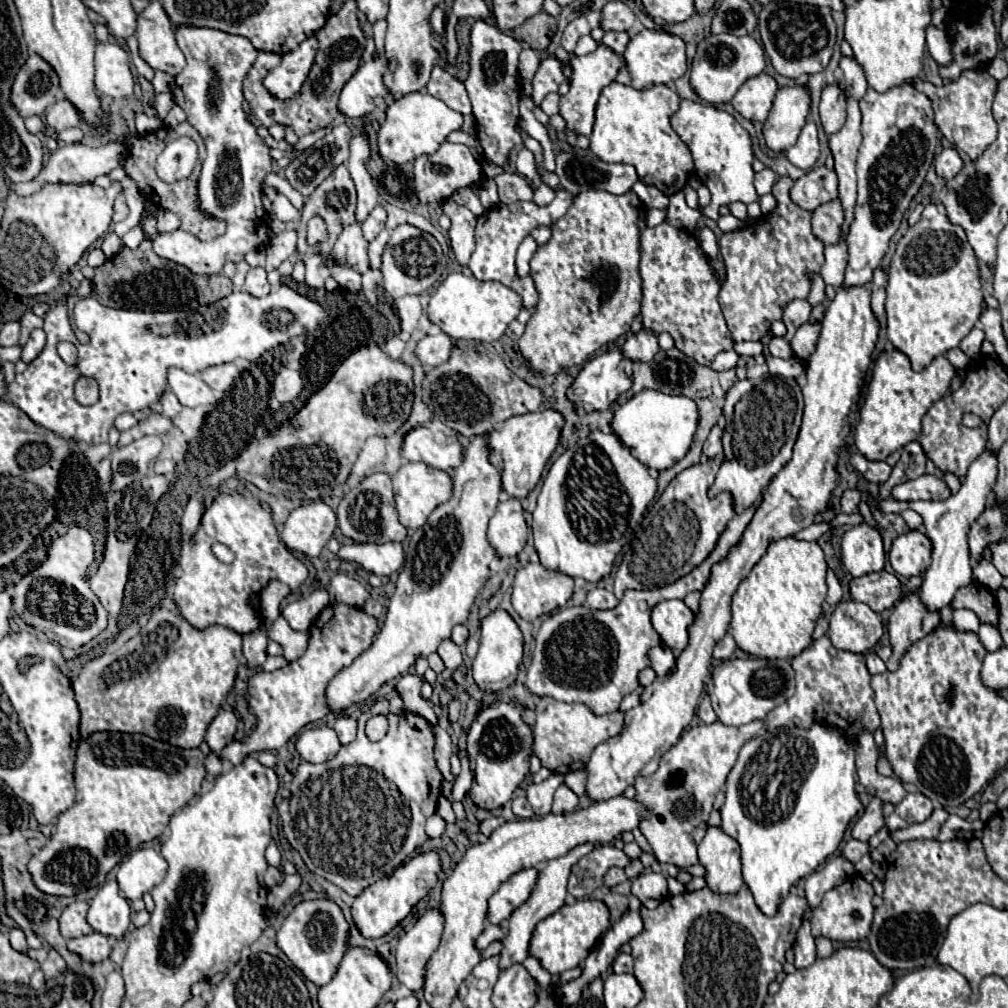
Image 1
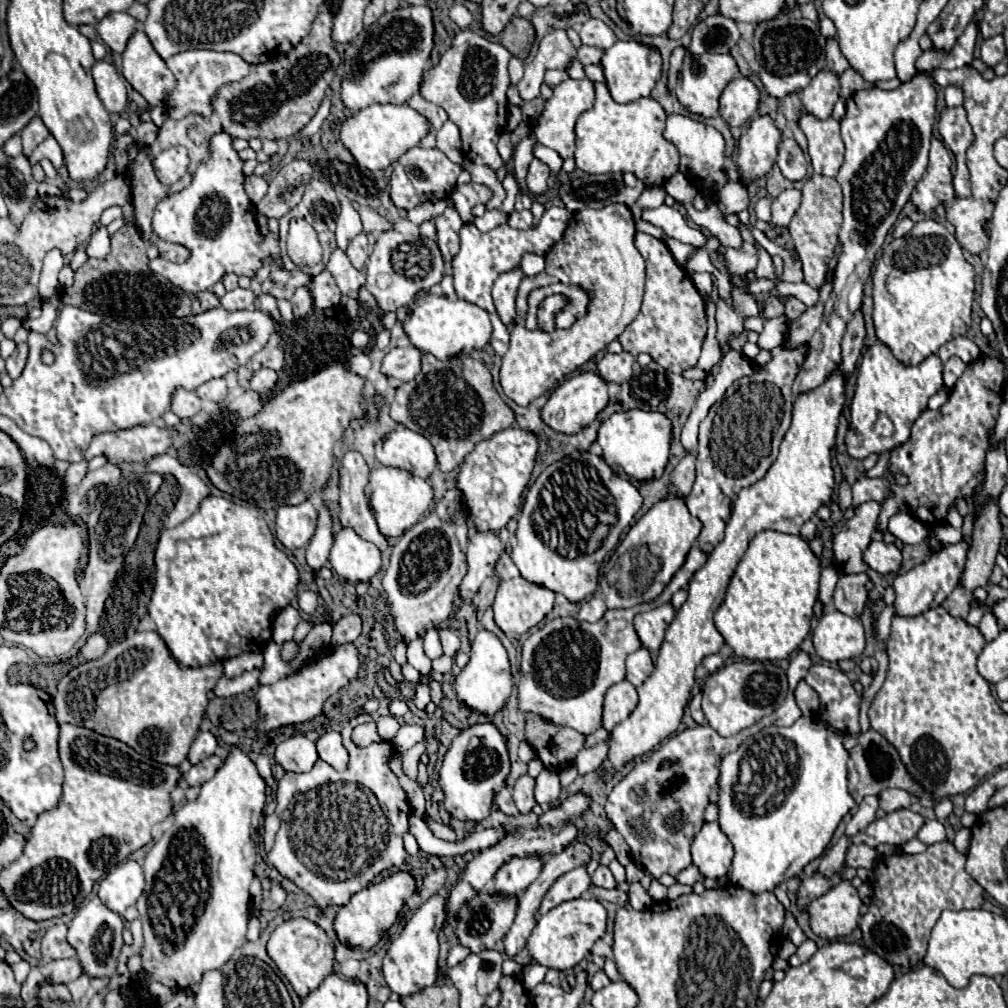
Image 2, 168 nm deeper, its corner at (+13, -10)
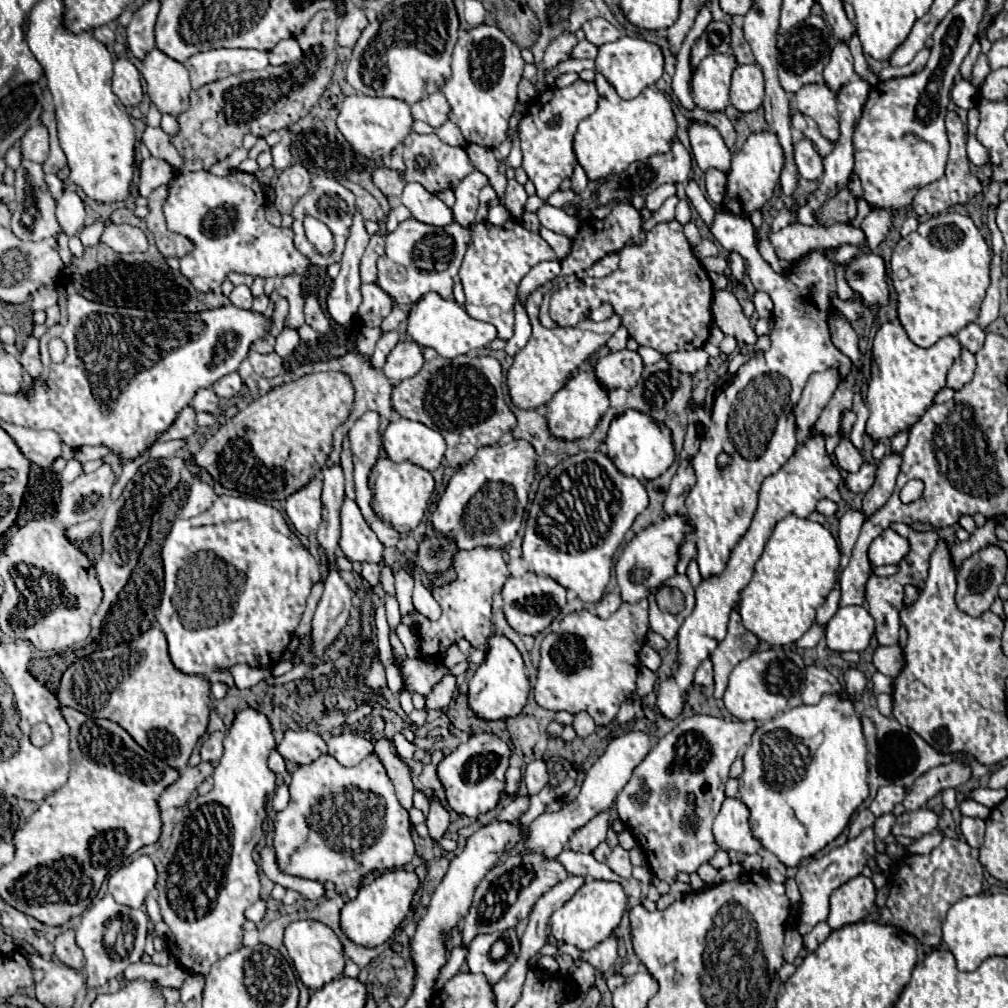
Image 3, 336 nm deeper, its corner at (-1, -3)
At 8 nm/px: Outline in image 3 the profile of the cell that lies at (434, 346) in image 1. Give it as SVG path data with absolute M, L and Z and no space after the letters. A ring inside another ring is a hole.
M398 342L394 346L394 350L388 354L382 372L392 382L400 382L404 378L414 376L422 368L422 364L424 364L424 358L422 358L422 350L420 350L418 344Z

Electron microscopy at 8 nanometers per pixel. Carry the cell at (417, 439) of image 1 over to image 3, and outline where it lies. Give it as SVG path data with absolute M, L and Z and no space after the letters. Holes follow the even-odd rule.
M406 418L388 424L382 436L382 446L392 462L412 462L428 472L440 466L446 450L440 432Z

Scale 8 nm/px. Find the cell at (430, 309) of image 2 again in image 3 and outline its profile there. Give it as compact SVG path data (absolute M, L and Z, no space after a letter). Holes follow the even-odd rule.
M428 292L422 296L422 300L418 300L418 304L412 304L406 332L418 346L430 346L442 358L456 358L466 354L468 348L486 348L496 338L496 328L492 324L470 318L462 306L458 306L454 300L444 300L436 292Z

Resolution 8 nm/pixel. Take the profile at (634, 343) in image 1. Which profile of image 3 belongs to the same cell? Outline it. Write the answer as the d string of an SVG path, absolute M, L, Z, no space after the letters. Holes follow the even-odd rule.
M620 350L620 352L610 352L608 356L600 358L594 364L594 374L606 390L614 390L614 388L630 390L640 380L642 368L644 364L638 352Z

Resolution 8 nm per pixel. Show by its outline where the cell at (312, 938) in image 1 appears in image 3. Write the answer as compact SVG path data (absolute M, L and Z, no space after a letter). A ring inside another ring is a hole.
M314 920L292 922L284 932L284 946L298 970L300 980L304 982L304 986L308 990L318 990L324 984L342 976L342 970L344 970L342 944L336 938L336 934L328 926L324 926L322 922L314 922Z

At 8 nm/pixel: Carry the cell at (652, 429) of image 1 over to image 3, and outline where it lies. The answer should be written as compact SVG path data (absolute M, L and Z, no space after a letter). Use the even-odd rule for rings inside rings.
M626 410L622 416L614 418L606 436L608 456L614 466L624 476L634 476L638 480L652 480L666 472L674 462L674 448L670 440L670 430L664 424L654 422L650 416L638 410Z

